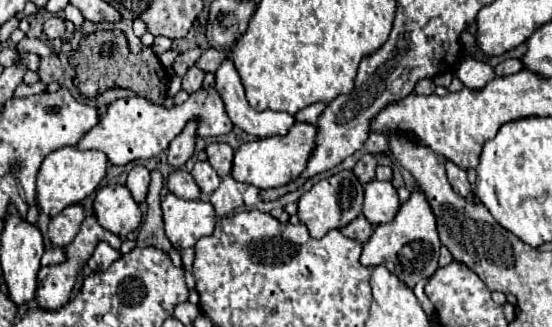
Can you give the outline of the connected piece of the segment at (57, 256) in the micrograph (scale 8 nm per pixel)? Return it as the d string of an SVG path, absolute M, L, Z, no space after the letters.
M49 247L49 249L45 249L45 253L43 253L41 265L57 265L57 263L63 263L63 261L65 261L63 249L59 249L59 247Z

